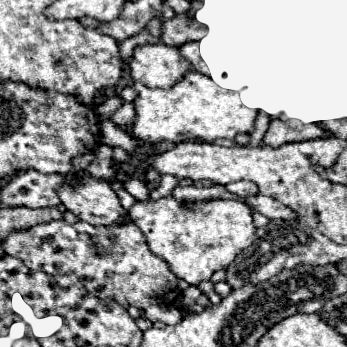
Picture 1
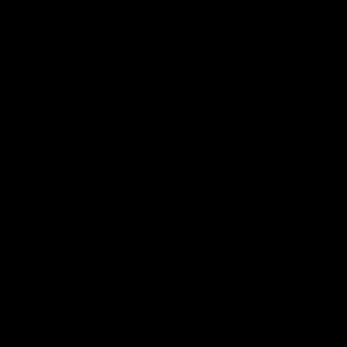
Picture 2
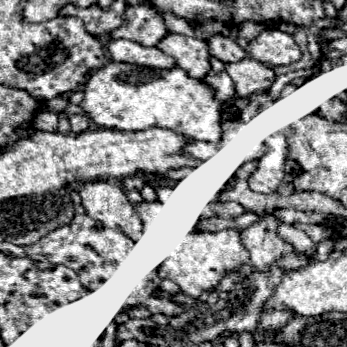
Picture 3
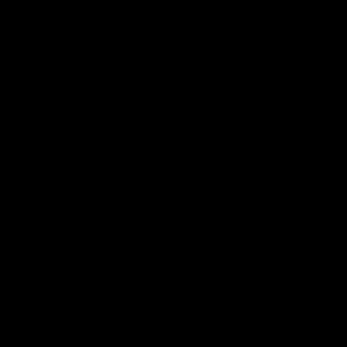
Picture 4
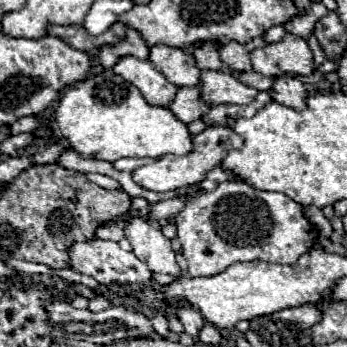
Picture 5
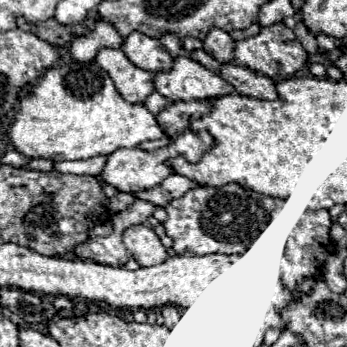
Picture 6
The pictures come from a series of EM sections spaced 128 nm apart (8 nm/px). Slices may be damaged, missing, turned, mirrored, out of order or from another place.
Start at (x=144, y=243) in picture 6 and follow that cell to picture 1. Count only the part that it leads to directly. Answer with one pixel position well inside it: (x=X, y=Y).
(x=94, y=201)

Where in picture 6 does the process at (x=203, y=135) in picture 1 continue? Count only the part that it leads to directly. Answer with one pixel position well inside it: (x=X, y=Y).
(x=74, y=114)

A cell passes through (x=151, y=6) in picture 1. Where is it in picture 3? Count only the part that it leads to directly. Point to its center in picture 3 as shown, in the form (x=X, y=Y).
(x=98, y=22)

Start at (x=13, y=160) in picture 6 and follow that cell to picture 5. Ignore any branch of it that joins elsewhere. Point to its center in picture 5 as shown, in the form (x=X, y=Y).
(x=51, y=156)

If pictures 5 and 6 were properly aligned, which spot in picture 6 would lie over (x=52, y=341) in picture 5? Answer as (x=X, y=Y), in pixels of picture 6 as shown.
(x=32, y=326)

